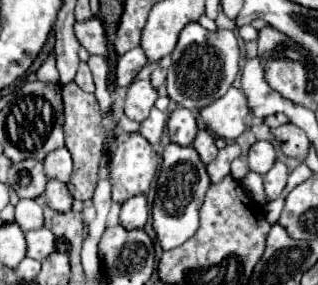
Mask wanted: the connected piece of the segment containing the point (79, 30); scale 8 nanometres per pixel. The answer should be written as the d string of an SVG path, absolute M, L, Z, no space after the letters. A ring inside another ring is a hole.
M91 18L87 22L75 22L73 30L75 30L75 36L77 36L79 44L89 54L99 54L99 56L109 54L107 40L105 40L105 34L103 34L103 24L99 22L99 18Z

